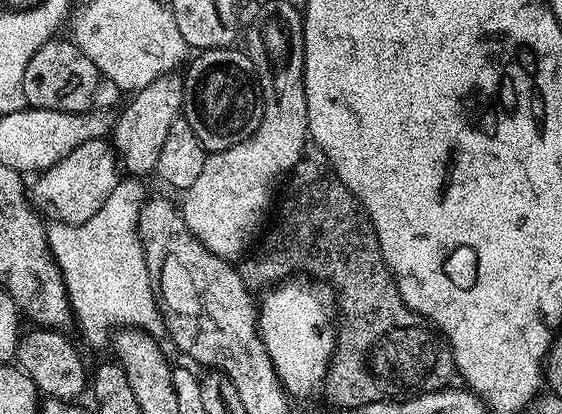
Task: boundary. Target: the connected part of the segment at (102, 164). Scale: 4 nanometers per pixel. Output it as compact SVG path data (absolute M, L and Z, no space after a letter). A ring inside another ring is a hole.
M106 138L85 141L85 145L77 145L77 149L73 149L73 153L69 153L69 157L57 161L57 165L53 165L36 178L39 180L35 183L35 191L33 187L34 202L39 207L43 206L49 214L55 215L51 217L56 220L65 223L84 223L89 221L89 217L93 217L93 213L97 213L97 209L101 209L101 205L105 205L109 193L113 193L113 189L120 181L120 171L121 163L117 158L117 152Z

